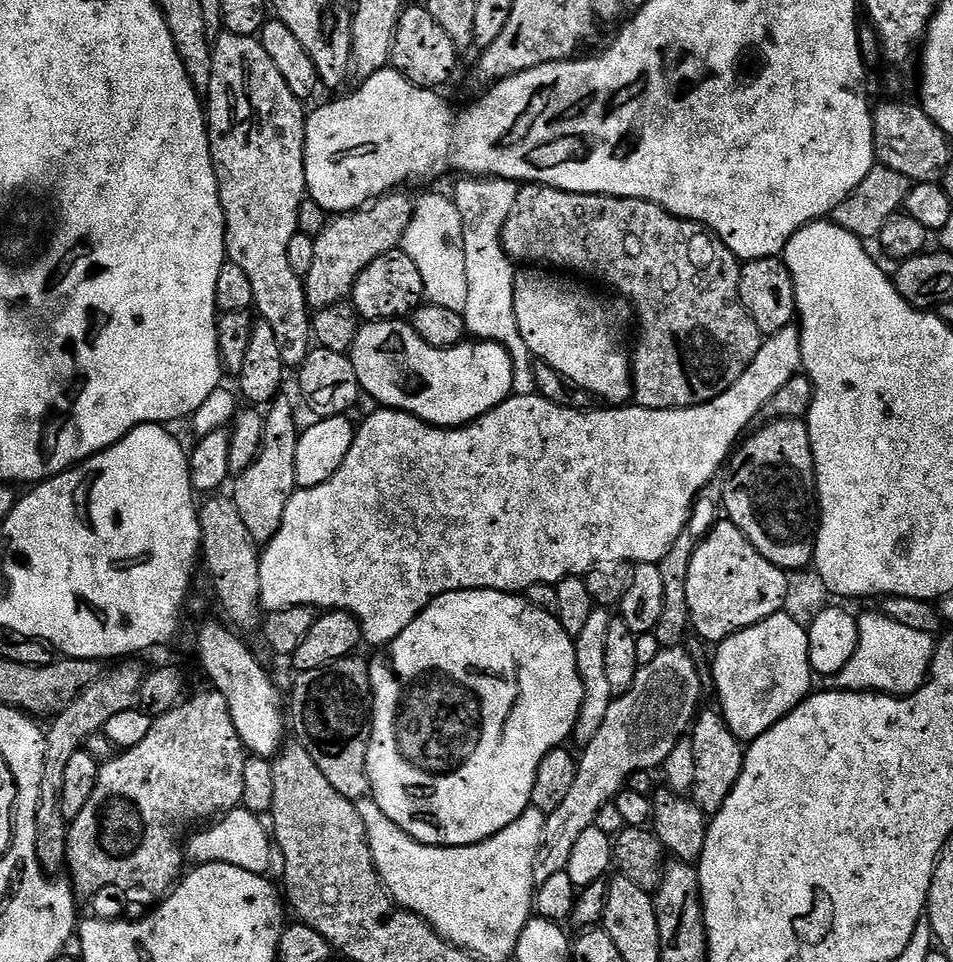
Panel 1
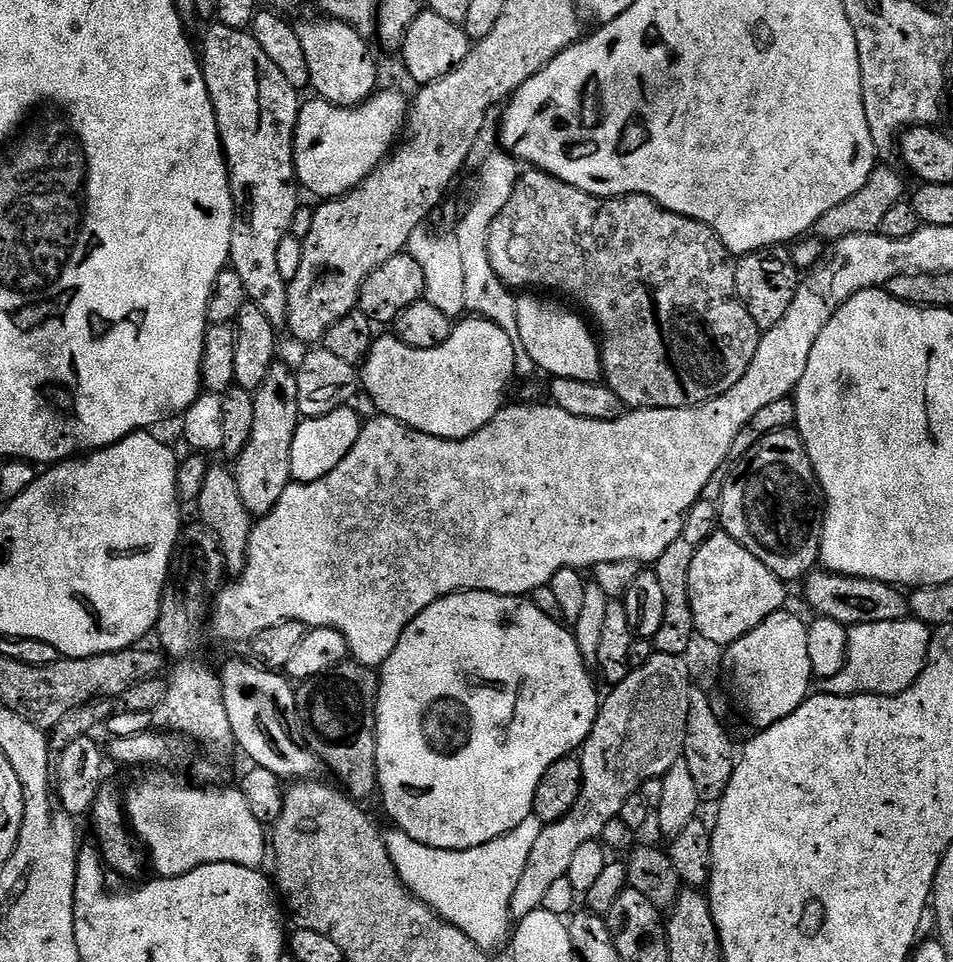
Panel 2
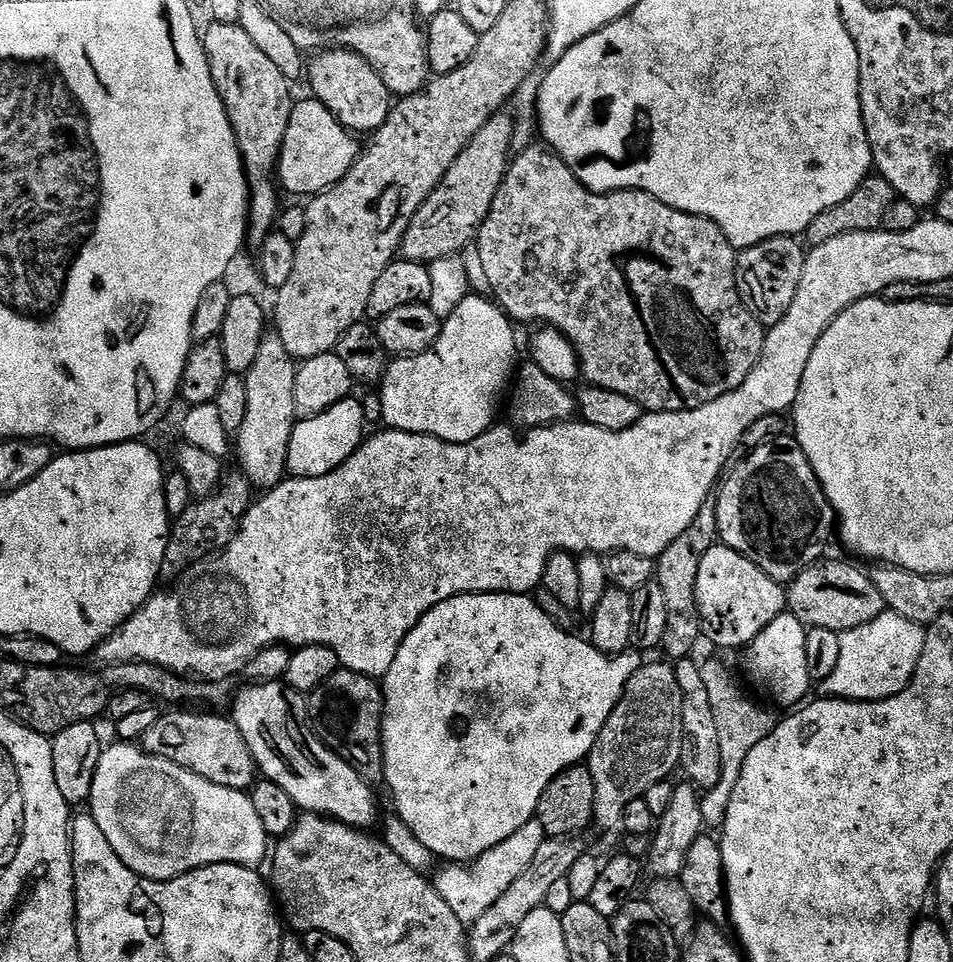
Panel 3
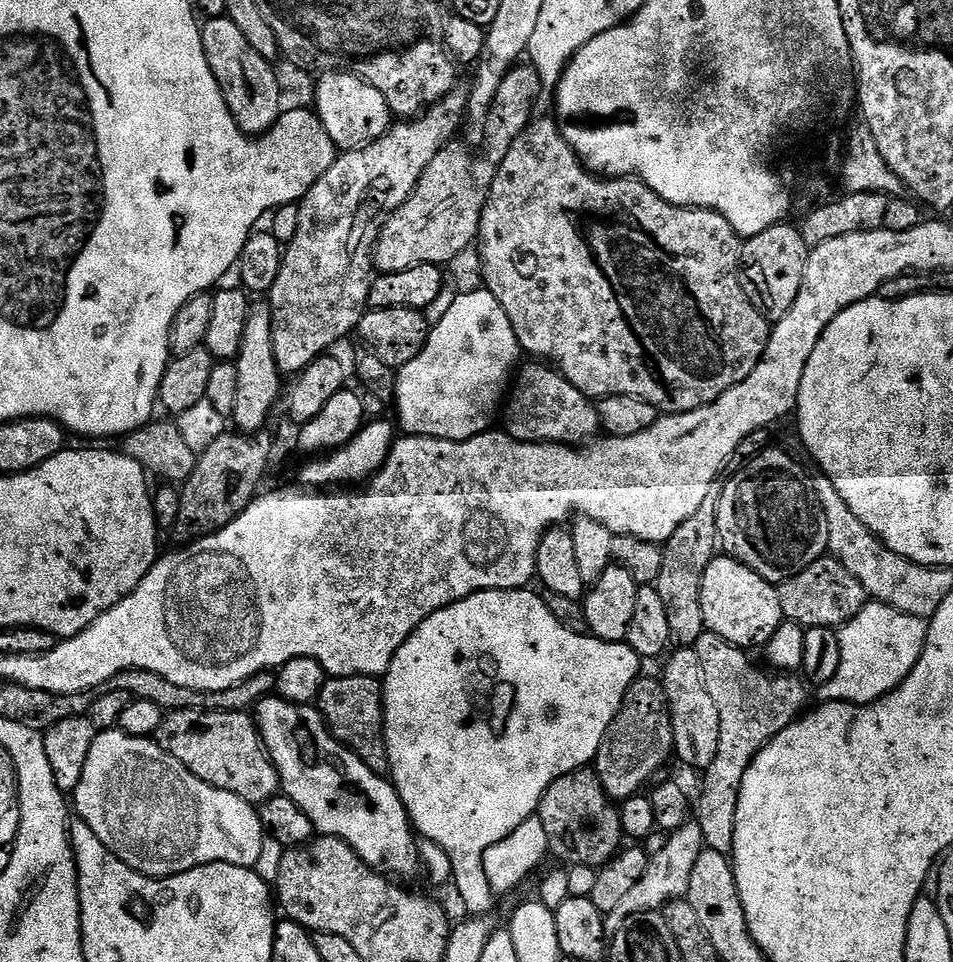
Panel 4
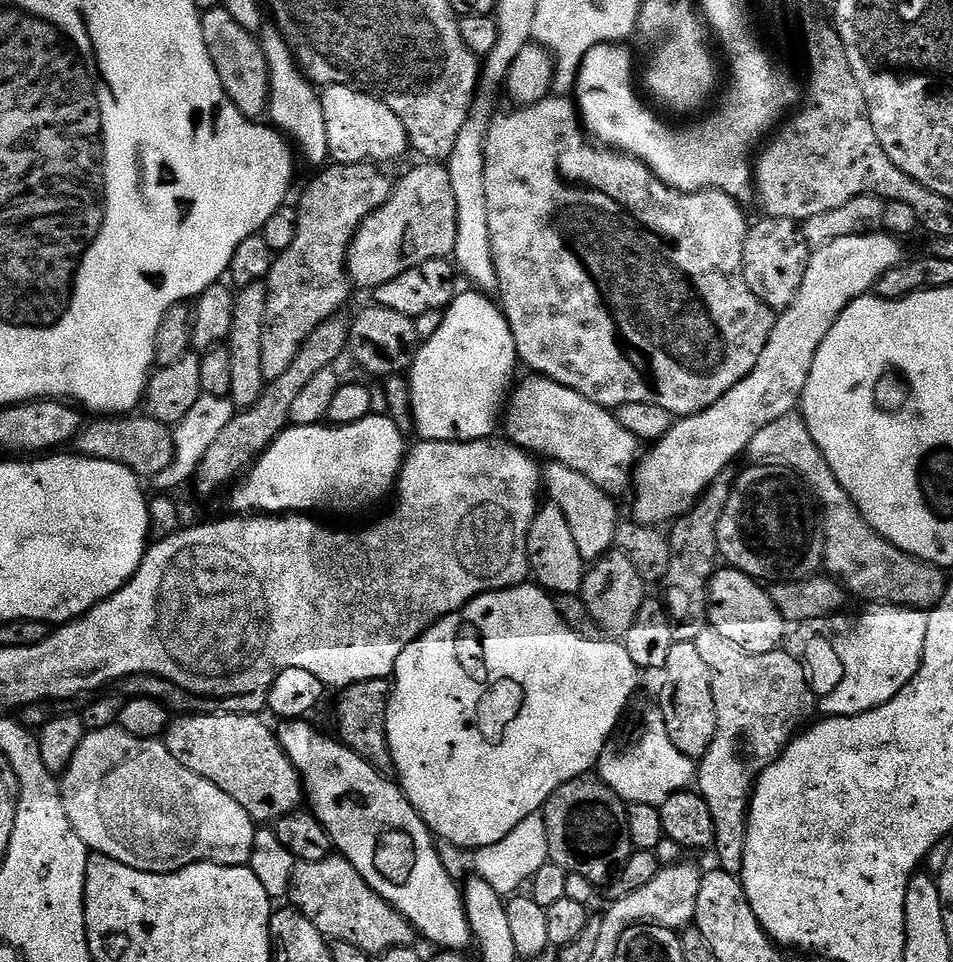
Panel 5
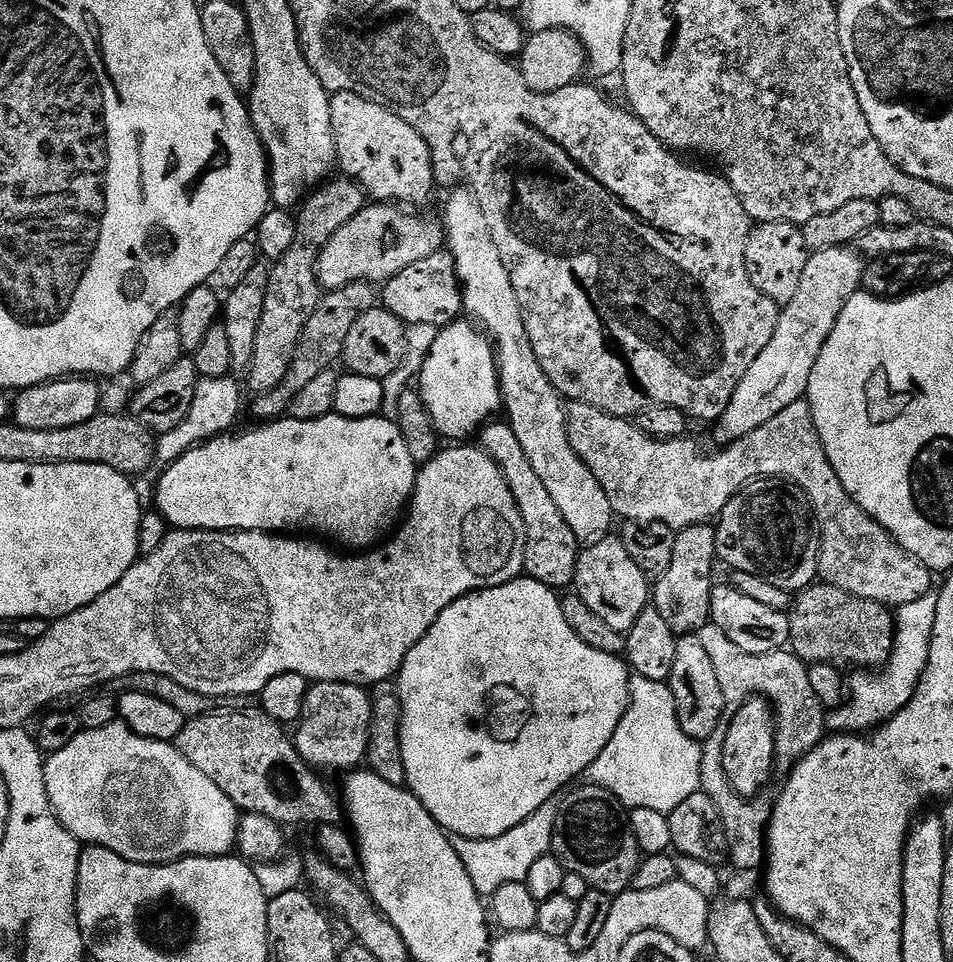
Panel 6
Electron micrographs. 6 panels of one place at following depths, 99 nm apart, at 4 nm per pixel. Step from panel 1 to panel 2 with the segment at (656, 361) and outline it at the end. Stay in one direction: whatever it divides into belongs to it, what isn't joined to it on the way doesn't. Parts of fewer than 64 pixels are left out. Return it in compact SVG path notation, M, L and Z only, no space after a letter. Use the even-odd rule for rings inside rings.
M525 171L514 186L510 202L506 203L505 209L498 214L493 225L490 226L489 254L494 273L507 288L511 290L557 288L561 292L559 293L561 297L569 296L573 300L571 301L573 305L581 304L581 306L576 306L586 313L587 319L594 325L602 341L600 360L604 364L603 383L607 384L610 390L614 390L614 394L618 394L618 398L622 398L622 402L629 409L697 408L699 404L705 404L726 394L726 390L730 390L730 386L734 386L742 378L742 374L750 370L750 362L754 362L754 354L758 354L762 330L754 322L754 318L750 318L746 306L742 306L736 293L734 282L736 260L733 253L729 252L722 238L718 238L718 234L710 226L691 220L688 216L666 210L648 196L609 196L607 198L591 196L545 172Z

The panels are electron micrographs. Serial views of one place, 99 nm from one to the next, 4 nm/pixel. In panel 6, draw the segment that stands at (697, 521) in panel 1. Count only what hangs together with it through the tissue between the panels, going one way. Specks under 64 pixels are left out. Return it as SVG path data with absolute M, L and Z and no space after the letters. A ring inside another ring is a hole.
M711 523L695 524L676 532L674 555L666 574L654 584L654 607L675 632L677 637L699 633L700 627L709 623L712 615L712 571L718 565L716 555L716 530Z

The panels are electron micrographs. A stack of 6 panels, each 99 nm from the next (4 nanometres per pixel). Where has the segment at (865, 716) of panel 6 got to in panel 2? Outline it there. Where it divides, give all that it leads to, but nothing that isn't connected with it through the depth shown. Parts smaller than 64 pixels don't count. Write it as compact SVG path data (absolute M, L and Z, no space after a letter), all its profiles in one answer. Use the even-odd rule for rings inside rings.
M915 618L898 622L870 622L853 624L848 628L846 666L834 674L834 678L823 681L822 692L826 696L896 696L905 692L922 674L930 650L933 629Z

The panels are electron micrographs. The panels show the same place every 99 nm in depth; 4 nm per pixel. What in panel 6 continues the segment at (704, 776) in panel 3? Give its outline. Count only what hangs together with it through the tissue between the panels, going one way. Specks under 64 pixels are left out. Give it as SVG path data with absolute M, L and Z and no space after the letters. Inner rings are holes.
M689 634L677 639L670 687L674 694L678 722L687 736L703 742L721 731L726 720L722 686L718 684L717 673L706 655L699 634Z

